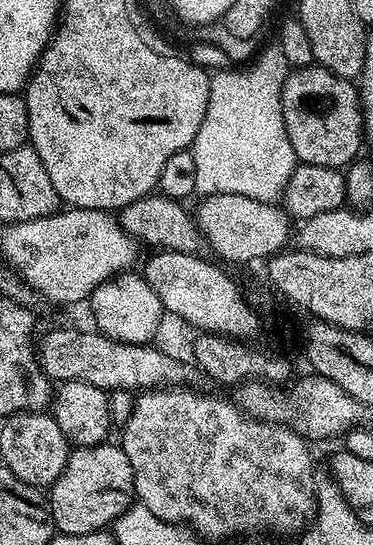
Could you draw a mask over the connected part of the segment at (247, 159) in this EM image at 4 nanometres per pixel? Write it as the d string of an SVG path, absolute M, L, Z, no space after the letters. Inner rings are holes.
M270 43L247 69L229 67L211 76L208 111L192 146L199 194L235 193L269 202L281 198L296 164L282 114L282 88L291 71L284 51Z

